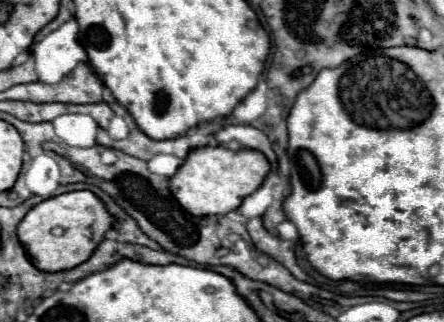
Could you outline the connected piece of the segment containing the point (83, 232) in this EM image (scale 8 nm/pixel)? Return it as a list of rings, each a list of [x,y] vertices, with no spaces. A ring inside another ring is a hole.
[[[71,191],[57,197],[49,197],[37,203],[21,219],[17,227],[17,237],[25,247],[31,263],[41,271],[65,271],[81,265],[91,257],[97,245],[103,241],[105,231],[113,227],[113,217],[105,205],[91,191]],[[55,227],[63,229],[63,235],[53,235]]]

